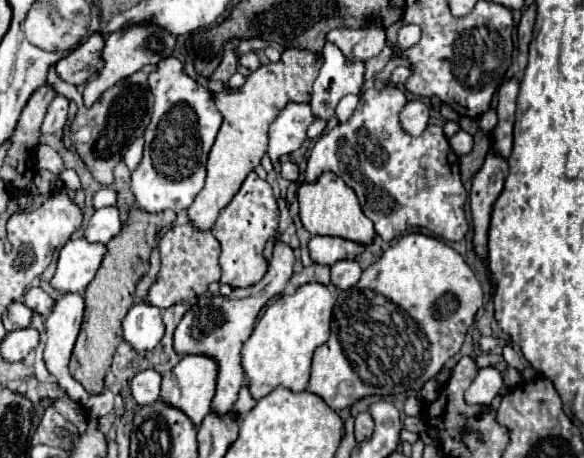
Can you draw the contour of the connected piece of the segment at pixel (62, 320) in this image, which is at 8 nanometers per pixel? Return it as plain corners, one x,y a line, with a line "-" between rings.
66,293
62,295
56,305
54,305
54,311
46,317
46,341
44,341
44,363
46,363
46,369
56,377
56,383
58,387
68,395
68,399
72,399
74,403
86,403
90,393
68,373
68,361
70,361
70,353
72,353
72,347
76,343
76,337
78,337
78,331
80,331
80,323
82,323
82,315
84,315
84,297
78,295
78,293

